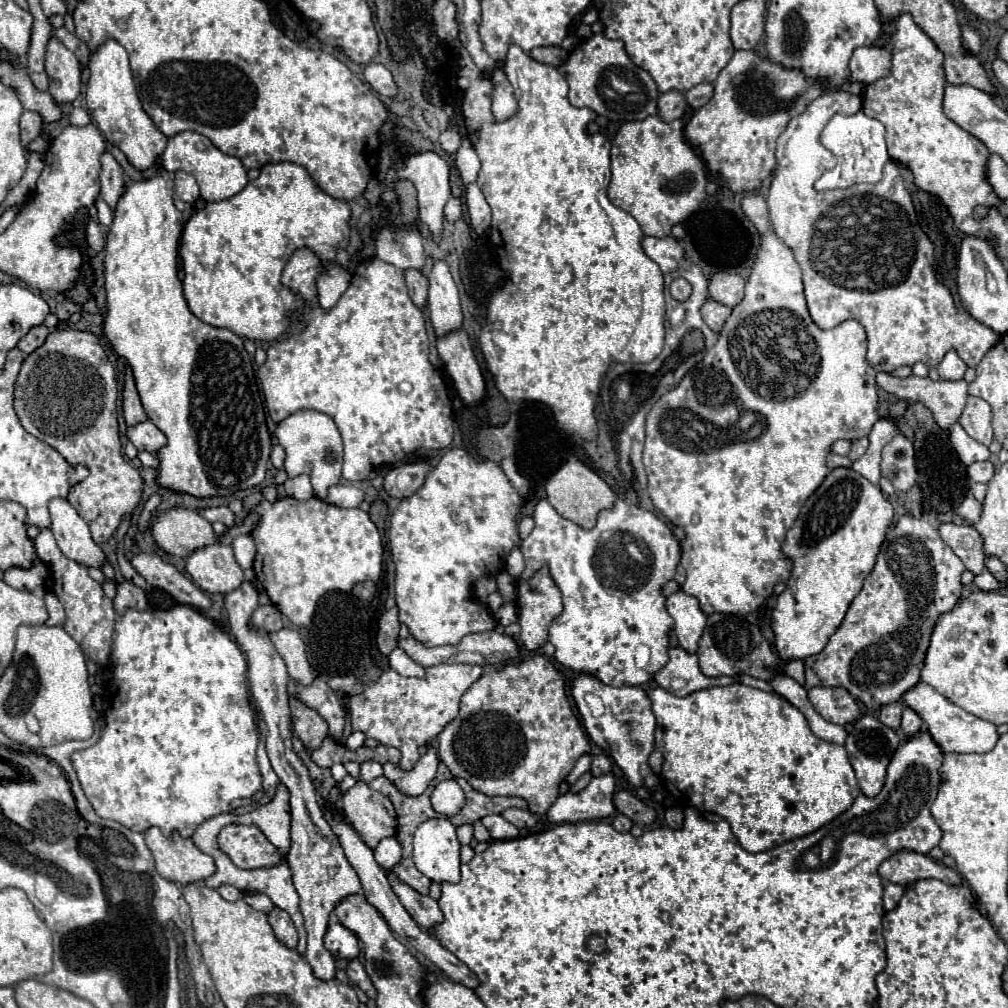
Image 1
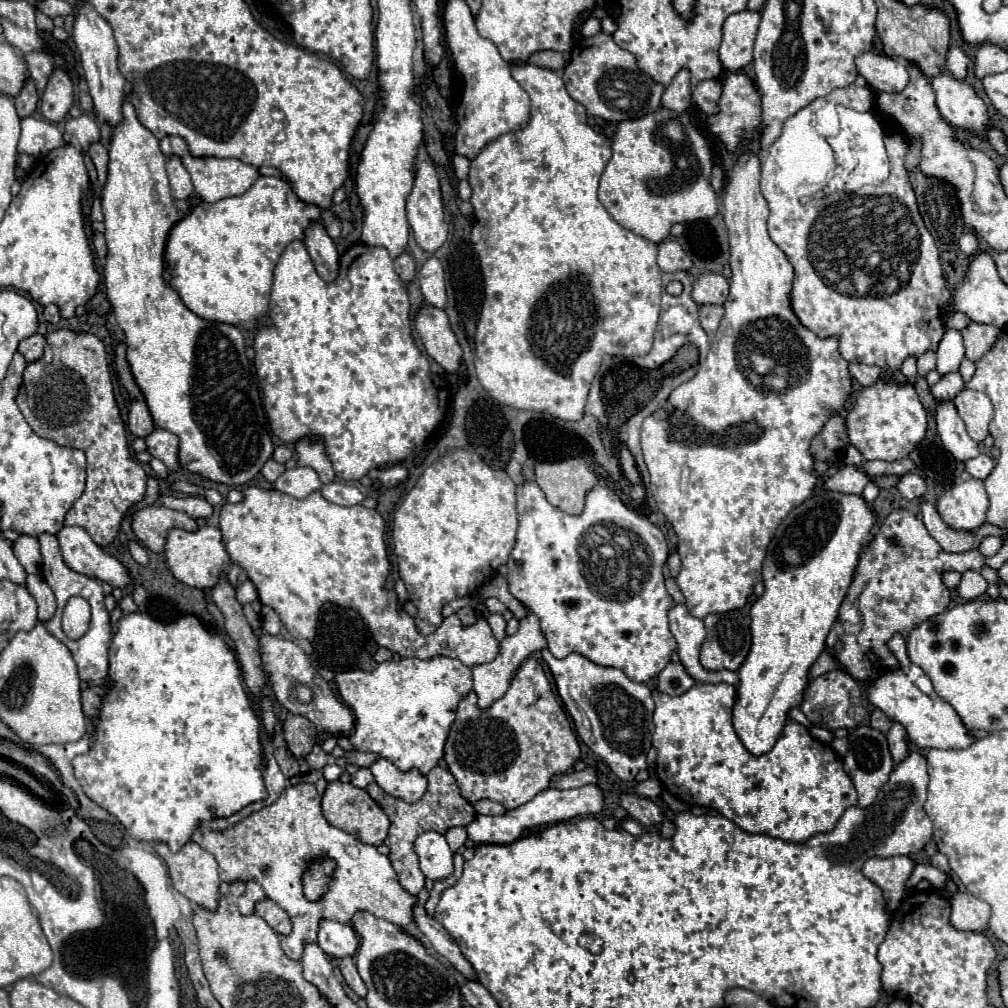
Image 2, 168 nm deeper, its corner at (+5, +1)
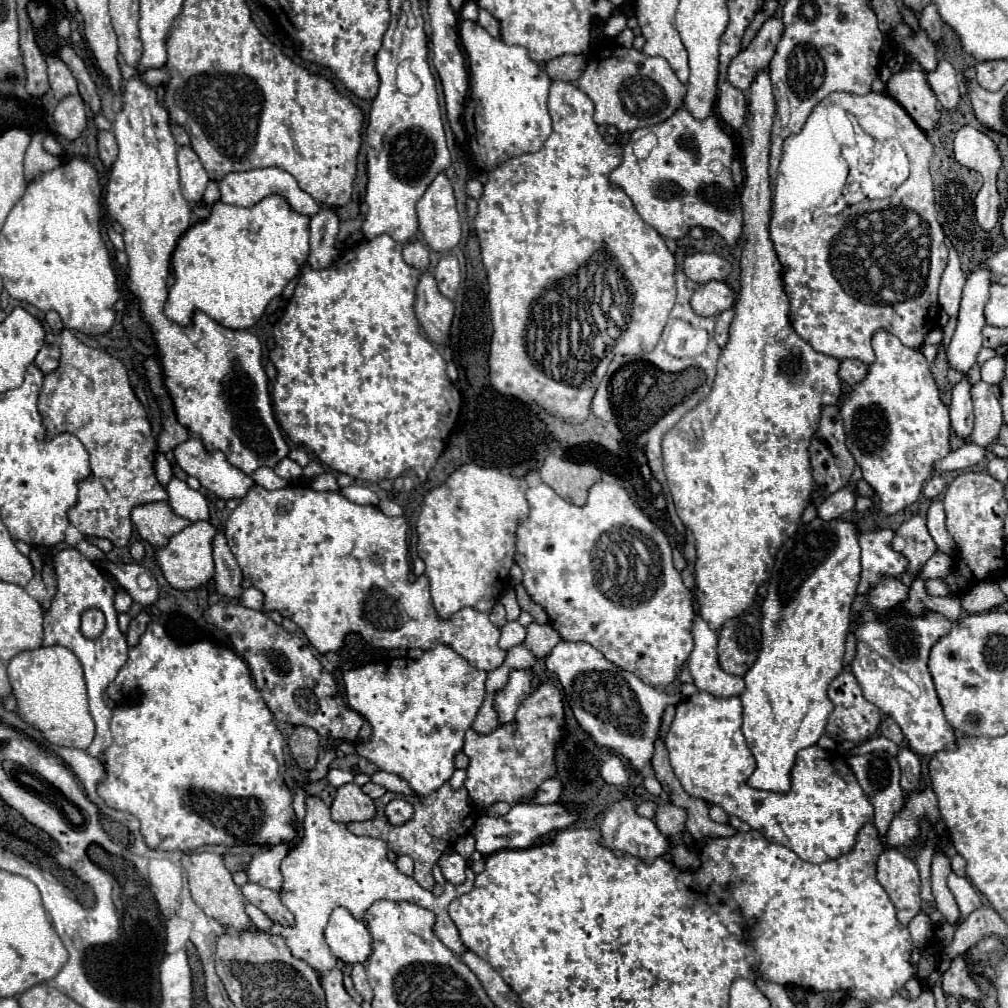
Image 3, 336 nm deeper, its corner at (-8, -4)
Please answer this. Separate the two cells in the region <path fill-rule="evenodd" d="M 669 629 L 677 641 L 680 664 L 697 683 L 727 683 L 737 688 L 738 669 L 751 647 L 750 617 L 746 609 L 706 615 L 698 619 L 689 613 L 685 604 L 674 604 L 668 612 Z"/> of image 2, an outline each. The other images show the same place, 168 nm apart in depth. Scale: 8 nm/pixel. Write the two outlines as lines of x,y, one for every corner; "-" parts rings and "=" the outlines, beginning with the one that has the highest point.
674,604
668,612
669,629
677,641
680,664
697,683
727,683
737,688
739,677
736,671
709,671
700,664
700,650
707,635
703,619
689,613
685,604
=
746,609
706,615
703,623
707,635
700,650
700,664
709,669
709,671
727,670
738,672
751,647
750,621
751,619

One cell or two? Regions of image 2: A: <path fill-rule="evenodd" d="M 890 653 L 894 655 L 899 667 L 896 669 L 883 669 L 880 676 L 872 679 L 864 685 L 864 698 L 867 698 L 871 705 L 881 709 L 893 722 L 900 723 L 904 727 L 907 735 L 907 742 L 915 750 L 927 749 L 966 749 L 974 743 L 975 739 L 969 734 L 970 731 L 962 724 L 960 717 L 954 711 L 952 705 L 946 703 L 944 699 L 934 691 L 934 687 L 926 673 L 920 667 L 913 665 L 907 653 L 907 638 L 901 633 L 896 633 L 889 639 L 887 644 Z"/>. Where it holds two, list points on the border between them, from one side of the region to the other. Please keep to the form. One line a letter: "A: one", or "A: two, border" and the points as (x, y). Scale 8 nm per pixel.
A: one

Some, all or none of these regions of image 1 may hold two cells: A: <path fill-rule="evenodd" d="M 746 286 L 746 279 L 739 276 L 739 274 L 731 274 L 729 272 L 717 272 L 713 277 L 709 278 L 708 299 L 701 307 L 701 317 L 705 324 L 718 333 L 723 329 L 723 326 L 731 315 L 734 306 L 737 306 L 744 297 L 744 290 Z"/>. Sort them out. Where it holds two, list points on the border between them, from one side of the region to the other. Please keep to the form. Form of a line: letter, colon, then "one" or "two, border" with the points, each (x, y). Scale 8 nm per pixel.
A: two, border (708, 297), (710, 296), (732, 308)

